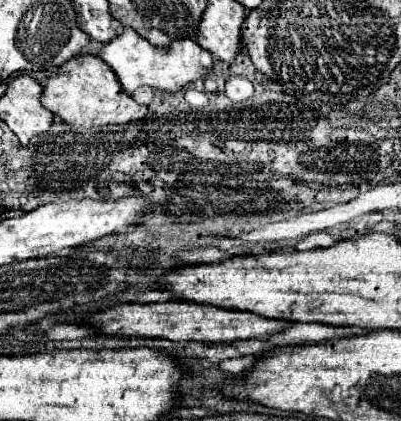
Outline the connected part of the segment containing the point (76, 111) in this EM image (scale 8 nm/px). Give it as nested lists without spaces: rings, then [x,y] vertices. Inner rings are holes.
[[[78,55],[58,67],[56,75],[48,79],[48,85],[42,93],[42,105],[54,115],[62,117],[72,127],[104,127],[112,123],[128,123],[142,119],[148,113],[146,105],[136,103],[124,89],[118,85],[116,73],[94,55]]]

